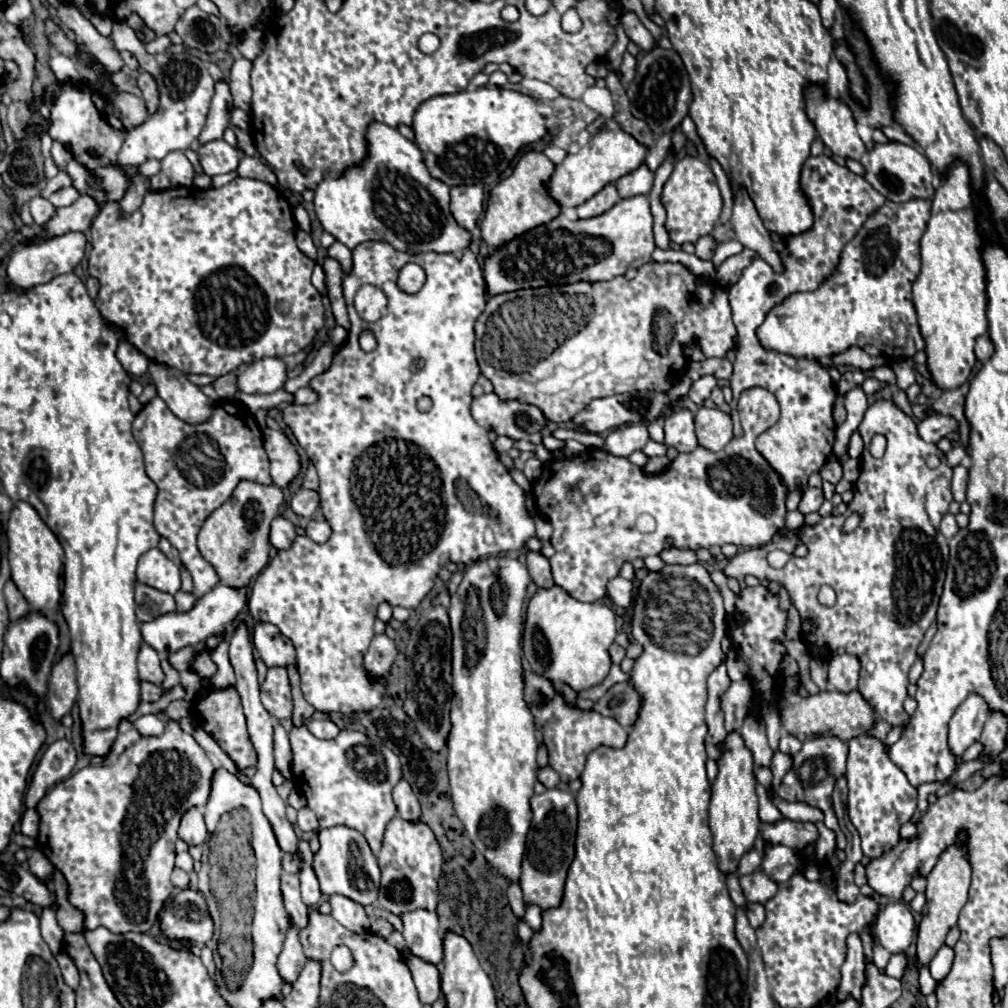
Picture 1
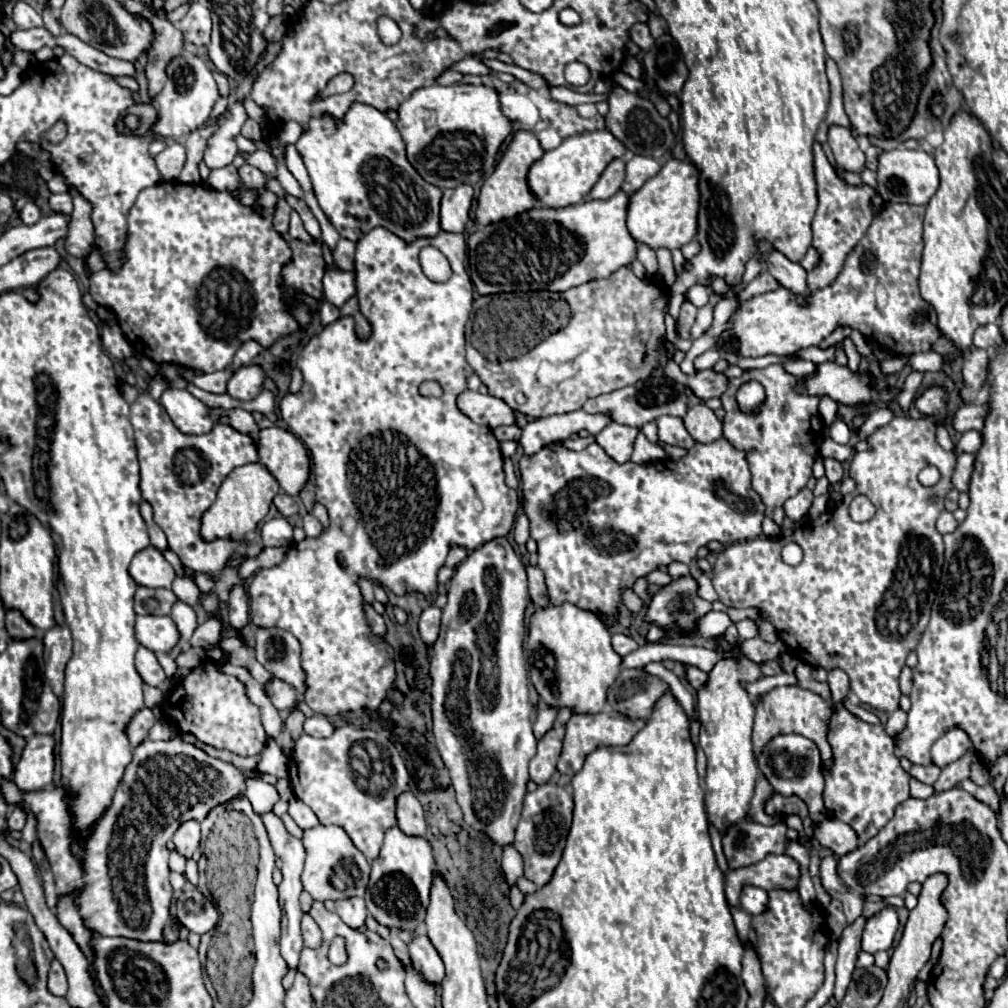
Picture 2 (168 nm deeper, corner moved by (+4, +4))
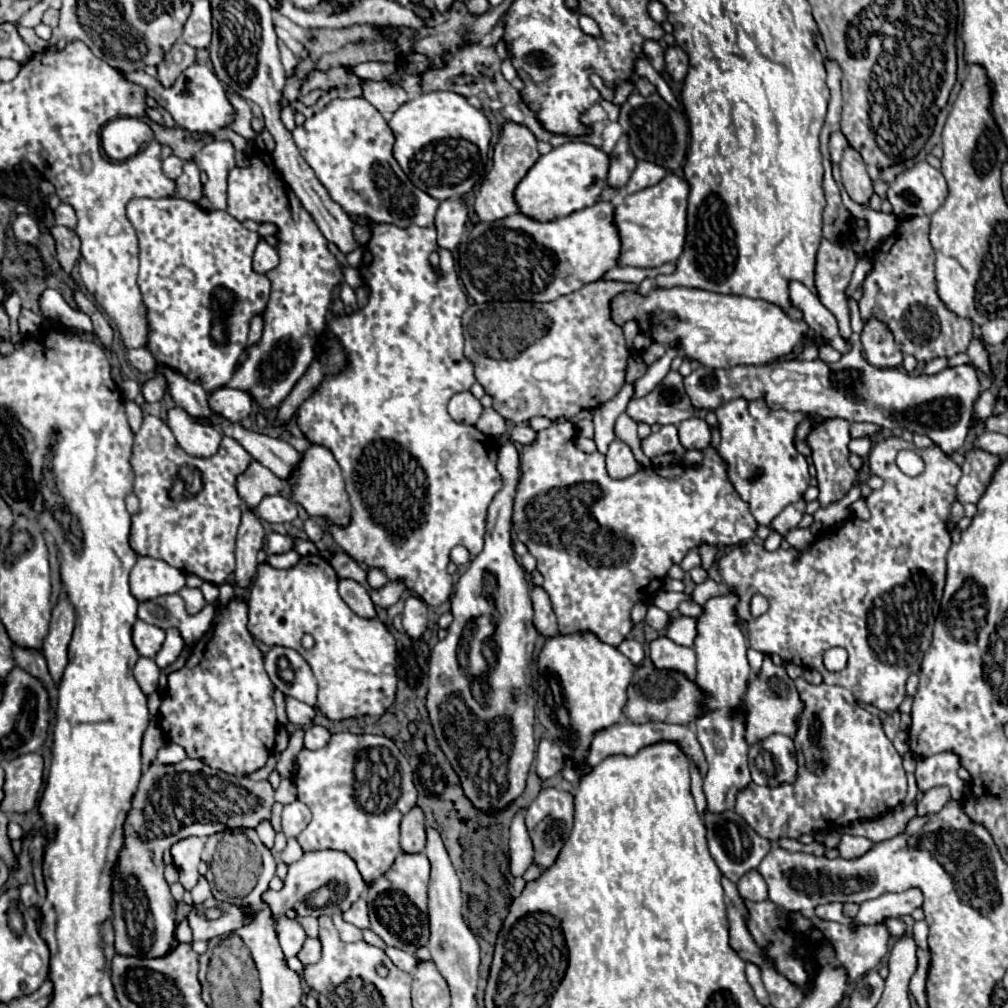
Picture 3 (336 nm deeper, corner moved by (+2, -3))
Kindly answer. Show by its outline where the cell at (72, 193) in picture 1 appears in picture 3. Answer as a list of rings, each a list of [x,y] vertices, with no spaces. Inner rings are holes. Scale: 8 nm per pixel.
[[[60,204],[54,210],[54,218],[56,218],[56,224],[60,224],[60,226],[76,228],[76,214],[74,214],[74,208],[68,204]]]

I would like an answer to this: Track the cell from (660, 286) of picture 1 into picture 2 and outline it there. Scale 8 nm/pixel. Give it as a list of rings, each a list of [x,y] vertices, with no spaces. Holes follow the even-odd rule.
[[[620,267],[610,279],[594,279],[564,293],[530,291],[486,297],[476,295],[466,325],[466,359],[488,387],[488,393],[504,399],[518,413],[540,419],[556,413],[578,411],[590,397],[652,377],[652,371],[660,365],[662,357],[666,307],[668,297],[664,285],[656,279],[652,279],[652,283],[638,279],[630,267]],[[518,393],[524,395],[524,403],[516,401]]]

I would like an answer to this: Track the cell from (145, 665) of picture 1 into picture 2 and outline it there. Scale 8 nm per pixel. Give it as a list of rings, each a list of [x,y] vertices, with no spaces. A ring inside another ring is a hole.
[[[142,645],[136,651],[136,671],[148,685],[158,687],[164,681],[164,669],[160,669],[160,663],[158,663],[154,651],[150,651]]]

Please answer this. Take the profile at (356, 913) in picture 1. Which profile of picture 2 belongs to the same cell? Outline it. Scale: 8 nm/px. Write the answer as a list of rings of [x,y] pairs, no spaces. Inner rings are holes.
[[[350,897],[350,899],[340,899],[336,901],[336,913],[348,927],[362,927],[364,919],[368,915],[368,909],[364,905],[362,897]]]

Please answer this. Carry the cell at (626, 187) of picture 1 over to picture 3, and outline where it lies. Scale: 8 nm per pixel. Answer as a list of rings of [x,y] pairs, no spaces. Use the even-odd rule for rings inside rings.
[[[640,160],[638,166],[636,166],[636,170],[632,172],[628,184],[626,184],[626,190],[628,190],[628,194],[634,194],[638,190],[644,190],[648,186],[658,184],[664,176],[666,176],[666,170],[662,166]]]

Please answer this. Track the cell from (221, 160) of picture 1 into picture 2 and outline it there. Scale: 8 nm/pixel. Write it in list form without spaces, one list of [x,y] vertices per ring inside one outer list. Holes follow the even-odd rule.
[[[232,99],[228,109],[230,115],[224,117],[224,119],[220,119],[218,131],[208,139],[208,147],[204,151],[204,163],[210,169],[226,167],[238,155],[238,147],[234,143],[234,135],[240,133],[240,129],[244,125],[244,121],[248,119],[248,115],[244,111],[244,105],[238,99]]]

